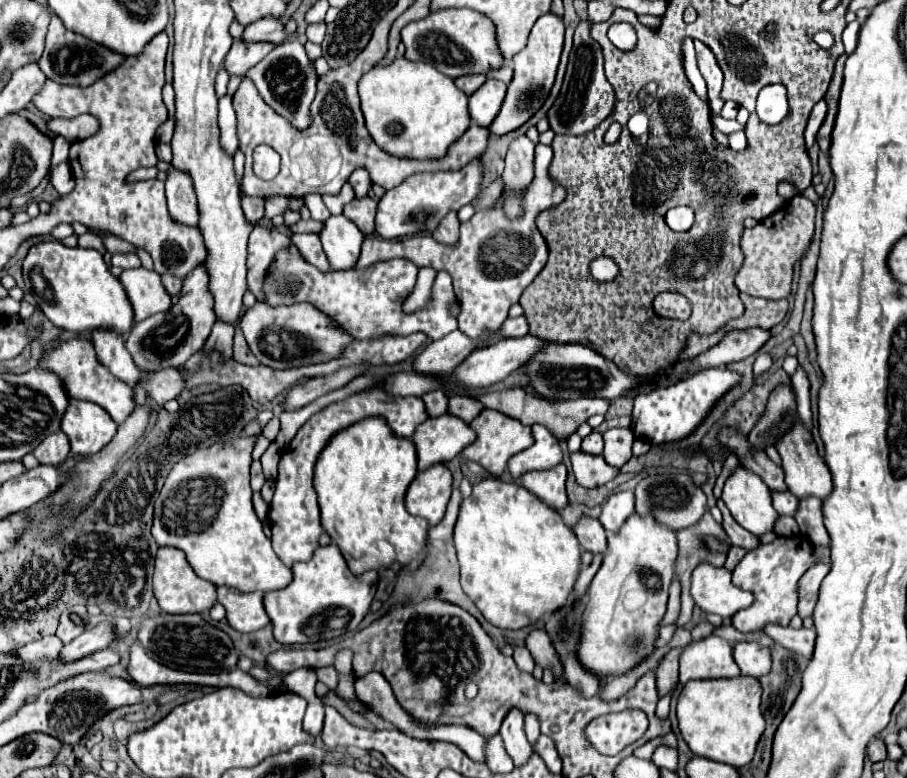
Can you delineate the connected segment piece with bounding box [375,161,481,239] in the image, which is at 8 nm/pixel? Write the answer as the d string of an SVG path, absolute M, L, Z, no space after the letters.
M471 161L469 165L465 165L465 169L449 173L417 173L405 179L401 187L385 191L385 195L379 201L375 231L383 239L433 233L439 221L449 211L459 211L459 207L475 199L475 195L479 193L479 183L481 183L481 161Z

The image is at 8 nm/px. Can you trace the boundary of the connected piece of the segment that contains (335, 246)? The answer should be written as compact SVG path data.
M331 215L325 221L319 237L323 243L323 251L331 263L331 269L345 271L355 265L363 233L357 229L357 225L353 225L353 221L343 215Z

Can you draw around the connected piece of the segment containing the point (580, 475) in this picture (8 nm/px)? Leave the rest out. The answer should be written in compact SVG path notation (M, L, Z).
M571 453L571 465L573 473L579 485L583 487L599 487L607 481L615 479L621 471L613 465L609 465L603 455L589 455L589 453Z

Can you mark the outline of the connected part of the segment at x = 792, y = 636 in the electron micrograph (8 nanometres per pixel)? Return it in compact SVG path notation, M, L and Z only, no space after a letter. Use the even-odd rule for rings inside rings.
M767 625L765 633L779 645L793 649L795 653L805 655L807 659L813 657L815 651L815 629L791 629L791 627L781 627L781 625Z

